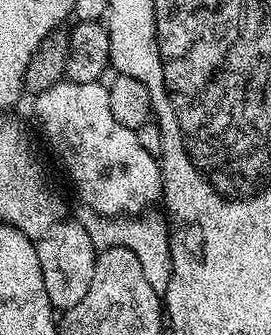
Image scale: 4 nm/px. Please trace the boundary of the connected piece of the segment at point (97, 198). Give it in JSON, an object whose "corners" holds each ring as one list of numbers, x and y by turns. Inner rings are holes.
{"corners":[[66,78,59,81,58,84,49,86,49,90,38,93,34,97,35,100,35,116,39,119,39,128,43,131,43,136,47,139,47,144,49,147,55,151,55,156,57,159,63,163,63,168,67,171,67,176,71,179,71,184,75,187,75,192,79,195,79,200,81,203,87,207,96,216,108,216,108,217,138,217,140,214,146,213,147,207,150,204,158,205,161,200,161,193,163,190,163,178,161,175,161,164,156,157,149,154,149,150,144,150,141,147,141,142,137,142,137,134,135,129,126,128,121,126,121,122,117,122,113,118,113,114,109,110,107,105,107,84,103,82,73,82]]}

